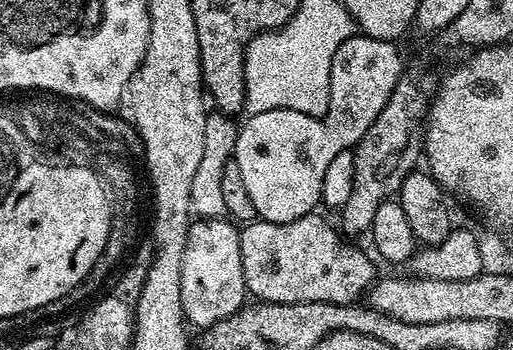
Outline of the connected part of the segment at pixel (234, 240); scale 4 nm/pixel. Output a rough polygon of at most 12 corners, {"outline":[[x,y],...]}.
{"outline":[[192,220],[181,259],[188,326],[208,329],[248,300],[239,229]]}

